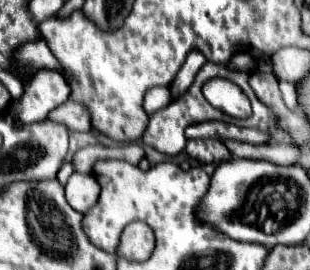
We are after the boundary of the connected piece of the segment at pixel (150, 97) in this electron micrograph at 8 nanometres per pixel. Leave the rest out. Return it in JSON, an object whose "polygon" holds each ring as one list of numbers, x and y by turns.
{"polygon":[[151,88,151,90,145,94,145,102,143,102,145,106,143,106,143,108,147,108,147,114,153,114,155,110,167,106,169,100,171,100,169,88]]}

